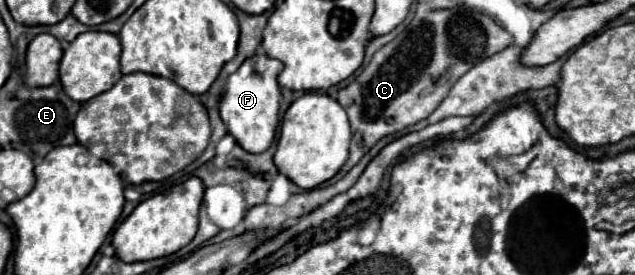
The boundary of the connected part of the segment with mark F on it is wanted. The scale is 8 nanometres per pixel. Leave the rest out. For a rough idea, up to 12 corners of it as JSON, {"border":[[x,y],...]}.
{"border":[[254,54],[228,76],[220,116],[252,154],[276,136],[284,64]]}

